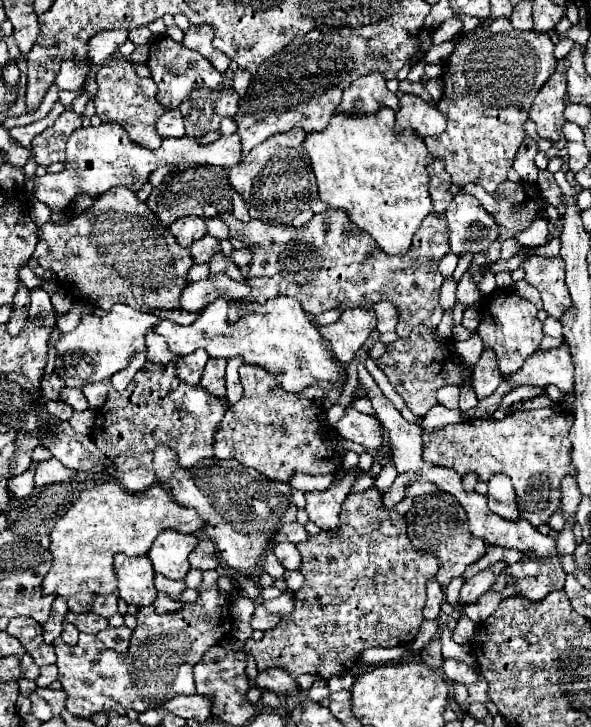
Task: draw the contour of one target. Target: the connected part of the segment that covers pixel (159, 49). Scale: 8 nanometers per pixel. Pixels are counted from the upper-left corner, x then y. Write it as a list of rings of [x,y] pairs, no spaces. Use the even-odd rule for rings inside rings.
[[[168,36],[158,38],[150,44],[150,56],[146,64],[152,70],[152,80],[158,86],[156,98],[168,110],[178,108],[196,88],[210,88],[214,92],[220,92],[220,88],[224,88],[222,74],[204,56],[200,56],[196,50],[188,50],[184,44],[178,44]]]

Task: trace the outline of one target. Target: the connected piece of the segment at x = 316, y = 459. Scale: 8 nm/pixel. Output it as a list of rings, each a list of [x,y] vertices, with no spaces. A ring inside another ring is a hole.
[[[250,364],[240,366],[240,380],[244,386],[244,396],[226,412],[224,420],[218,426],[214,436],[216,458],[236,458],[240,464],[258,470],[262,476],[270,480],[290,482],[294,474],[342,474],[342,458],[348,452],[342,440],[328,430],[326,410],[318,400],[304,398],[300,392],[284,392],[272,374],[264,372],[264,368],[252,368]]]

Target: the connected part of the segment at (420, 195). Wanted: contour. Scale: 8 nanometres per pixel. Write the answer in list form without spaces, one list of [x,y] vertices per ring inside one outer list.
[[[380,104],[380,112],[364,116],[334,112],[328,126],[320,132],[310,132],[302,146],[316,174],[320,200],[324,200],[330,208],[348,210],[350,220],[360,230],[368,232],[386,254],[404,254],[410,248],[412,236],[416,234],[420,222],[432,210],[426,164],[430,164],[434,156],[428,152],[424,140],[414,130],[402,130],[396,134],[394,110]]]

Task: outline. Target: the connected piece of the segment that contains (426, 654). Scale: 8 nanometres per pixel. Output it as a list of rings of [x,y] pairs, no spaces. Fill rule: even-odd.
[[[438,636],[434,640],[430,640],[428,648],[422,650],[422,660],[432,668],[440,668],[442,666],[442,662],[444,662],[444,658],[442,658],[442,642],[440,642]]]

